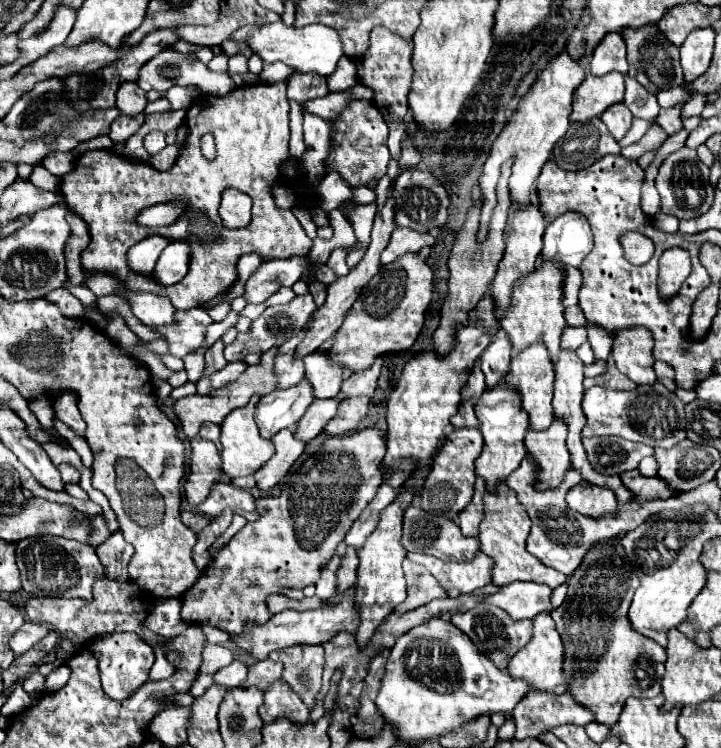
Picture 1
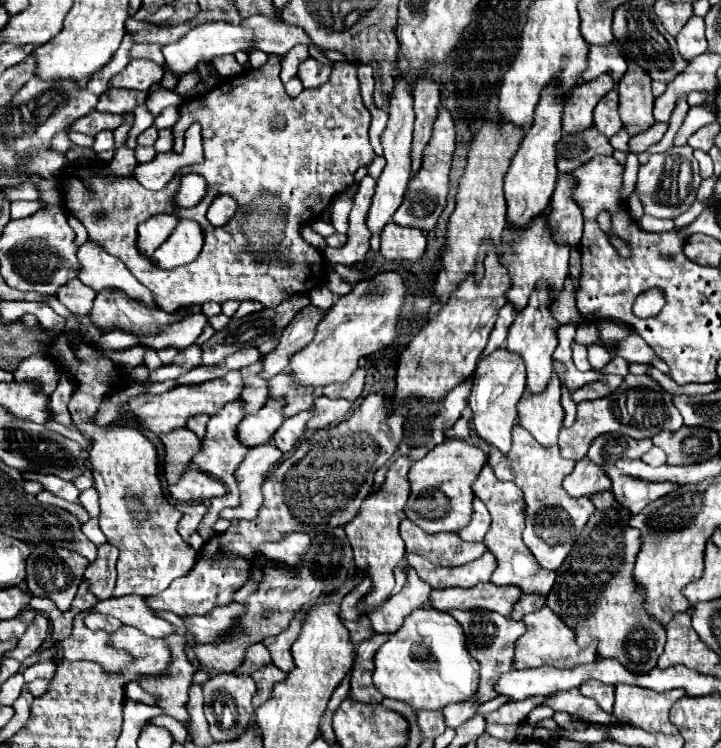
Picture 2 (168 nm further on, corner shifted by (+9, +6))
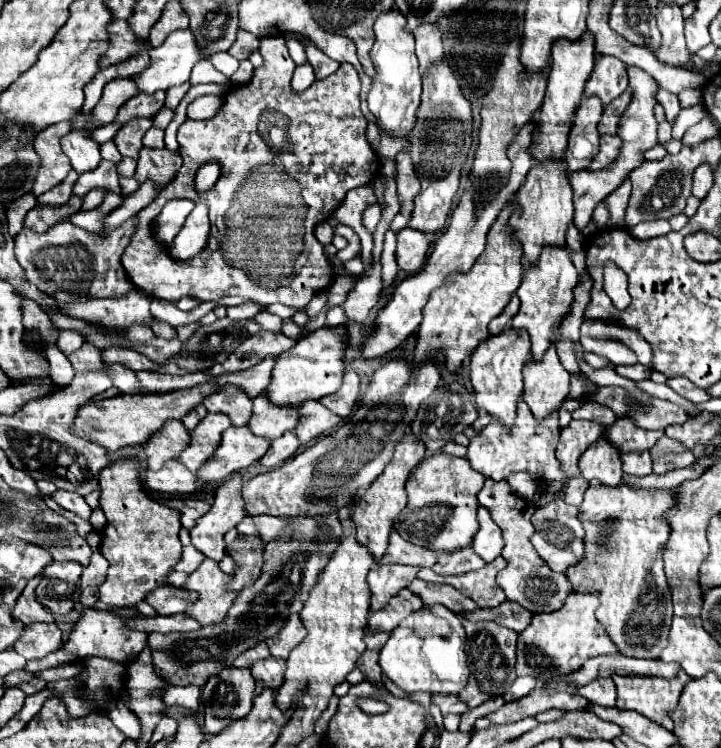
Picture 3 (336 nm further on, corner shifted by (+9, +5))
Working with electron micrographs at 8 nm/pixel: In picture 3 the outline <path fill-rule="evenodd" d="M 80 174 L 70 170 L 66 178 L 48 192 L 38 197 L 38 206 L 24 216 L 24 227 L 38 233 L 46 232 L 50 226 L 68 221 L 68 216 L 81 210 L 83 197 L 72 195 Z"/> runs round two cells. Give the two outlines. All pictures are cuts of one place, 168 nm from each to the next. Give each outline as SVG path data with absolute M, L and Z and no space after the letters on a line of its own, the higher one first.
M71 169L58 186L54 186L51 190L38 197L38 205L62 205L68 202L79 176L80 174Z
M72 195L62 205L38 205L24 216L24 227L38 233L46 232L50 226L68 221L68 216L81 210L83 197Z

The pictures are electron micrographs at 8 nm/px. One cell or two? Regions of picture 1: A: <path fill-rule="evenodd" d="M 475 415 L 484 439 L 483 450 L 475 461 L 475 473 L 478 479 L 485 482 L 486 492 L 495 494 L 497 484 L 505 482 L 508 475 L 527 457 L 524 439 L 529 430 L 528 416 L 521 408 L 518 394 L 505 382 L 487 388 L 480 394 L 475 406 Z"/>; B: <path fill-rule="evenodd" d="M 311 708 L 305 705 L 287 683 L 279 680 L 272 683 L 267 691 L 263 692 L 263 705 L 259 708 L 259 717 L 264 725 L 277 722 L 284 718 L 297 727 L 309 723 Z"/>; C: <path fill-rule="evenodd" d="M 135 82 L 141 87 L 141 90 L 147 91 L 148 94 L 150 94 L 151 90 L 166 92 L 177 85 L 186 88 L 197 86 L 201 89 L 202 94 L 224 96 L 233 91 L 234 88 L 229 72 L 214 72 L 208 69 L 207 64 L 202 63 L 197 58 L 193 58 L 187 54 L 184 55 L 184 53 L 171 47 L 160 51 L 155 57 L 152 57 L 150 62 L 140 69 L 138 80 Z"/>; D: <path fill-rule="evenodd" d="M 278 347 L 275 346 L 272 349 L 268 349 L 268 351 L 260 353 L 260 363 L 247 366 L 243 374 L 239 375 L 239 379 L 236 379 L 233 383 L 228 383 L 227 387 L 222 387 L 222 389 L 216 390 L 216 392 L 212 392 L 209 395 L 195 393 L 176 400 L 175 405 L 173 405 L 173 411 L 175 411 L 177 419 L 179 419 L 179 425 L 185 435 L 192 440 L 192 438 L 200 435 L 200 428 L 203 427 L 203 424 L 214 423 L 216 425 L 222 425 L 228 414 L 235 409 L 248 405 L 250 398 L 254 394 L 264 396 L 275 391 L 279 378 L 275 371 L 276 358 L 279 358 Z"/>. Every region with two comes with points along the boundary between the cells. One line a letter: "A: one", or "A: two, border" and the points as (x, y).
A: one
B: one
C: one
D: one

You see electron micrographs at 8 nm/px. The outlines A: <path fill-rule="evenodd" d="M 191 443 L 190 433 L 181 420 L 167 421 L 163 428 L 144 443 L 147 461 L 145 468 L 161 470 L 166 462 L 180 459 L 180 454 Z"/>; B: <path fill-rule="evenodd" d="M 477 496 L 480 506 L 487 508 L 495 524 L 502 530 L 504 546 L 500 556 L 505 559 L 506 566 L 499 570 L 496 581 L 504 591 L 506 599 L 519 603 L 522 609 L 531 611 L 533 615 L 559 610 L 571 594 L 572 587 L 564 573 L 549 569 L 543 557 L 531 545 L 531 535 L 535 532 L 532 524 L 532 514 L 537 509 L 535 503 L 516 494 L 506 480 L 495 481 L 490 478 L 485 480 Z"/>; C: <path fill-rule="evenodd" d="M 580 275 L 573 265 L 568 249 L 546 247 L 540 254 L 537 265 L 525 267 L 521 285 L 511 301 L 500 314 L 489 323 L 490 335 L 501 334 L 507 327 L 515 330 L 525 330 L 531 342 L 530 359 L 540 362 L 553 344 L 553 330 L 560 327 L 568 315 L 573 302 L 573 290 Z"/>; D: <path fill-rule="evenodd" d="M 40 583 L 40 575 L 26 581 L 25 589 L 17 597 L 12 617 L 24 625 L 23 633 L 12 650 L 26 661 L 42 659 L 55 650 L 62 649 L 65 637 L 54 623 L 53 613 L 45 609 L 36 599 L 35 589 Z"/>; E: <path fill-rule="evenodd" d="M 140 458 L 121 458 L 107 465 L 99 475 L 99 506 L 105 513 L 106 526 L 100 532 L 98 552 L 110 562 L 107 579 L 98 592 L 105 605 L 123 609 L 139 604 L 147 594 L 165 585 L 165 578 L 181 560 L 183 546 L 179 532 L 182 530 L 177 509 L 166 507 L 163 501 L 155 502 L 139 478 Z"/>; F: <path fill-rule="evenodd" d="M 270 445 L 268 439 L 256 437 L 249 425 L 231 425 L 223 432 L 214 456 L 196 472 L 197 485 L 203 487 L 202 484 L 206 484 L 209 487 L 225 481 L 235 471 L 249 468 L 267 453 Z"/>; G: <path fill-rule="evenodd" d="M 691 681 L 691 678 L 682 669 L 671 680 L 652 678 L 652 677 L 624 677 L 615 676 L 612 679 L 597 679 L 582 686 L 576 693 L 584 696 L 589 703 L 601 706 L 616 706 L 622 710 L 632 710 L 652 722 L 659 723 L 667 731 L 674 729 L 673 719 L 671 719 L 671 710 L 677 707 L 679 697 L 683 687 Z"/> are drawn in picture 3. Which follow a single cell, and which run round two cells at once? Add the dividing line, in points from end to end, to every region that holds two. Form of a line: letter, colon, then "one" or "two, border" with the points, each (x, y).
A: one
B: one
C: two, border (517, 293), (519, 306), (510, 319), (510, 326)
D: two, border (53, 623), (36, 621), (24, 626)
E: one
F: one
G: two, border (612, 678), (616, 691), (616, 705)

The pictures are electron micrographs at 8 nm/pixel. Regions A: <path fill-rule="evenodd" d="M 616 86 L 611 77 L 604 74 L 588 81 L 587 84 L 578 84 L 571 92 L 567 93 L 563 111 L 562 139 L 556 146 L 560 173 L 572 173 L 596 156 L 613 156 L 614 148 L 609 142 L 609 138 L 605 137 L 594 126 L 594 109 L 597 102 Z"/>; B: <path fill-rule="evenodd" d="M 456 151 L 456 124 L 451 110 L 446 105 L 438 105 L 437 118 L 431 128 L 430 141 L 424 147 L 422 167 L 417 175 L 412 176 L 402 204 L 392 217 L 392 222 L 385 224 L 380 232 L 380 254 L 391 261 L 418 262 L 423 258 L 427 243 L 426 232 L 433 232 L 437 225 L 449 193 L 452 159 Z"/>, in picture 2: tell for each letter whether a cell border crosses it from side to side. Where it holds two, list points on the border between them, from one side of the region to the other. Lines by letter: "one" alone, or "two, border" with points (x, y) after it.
A: two, border (593, 126), (577, 133), (563, 133)
B: two, border (392, 222), (397, 222), (402, 226), (416, 226), (424, 233)

